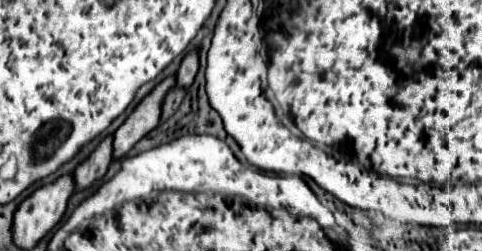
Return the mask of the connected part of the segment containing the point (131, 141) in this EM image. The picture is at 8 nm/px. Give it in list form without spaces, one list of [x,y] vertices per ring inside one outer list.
[[[169,77],[163,83],[159,83],[137,105],[137,109],[125,119],[125,123],[115,131],[115,135],[113,135],[113,161],[119,161],[123,155],[127,155],[139,139],[143,139],[151,129],[155,129],[159,125],[161,101],[163,101],[167,89],[173,85],[175,85],[175,77]]]

